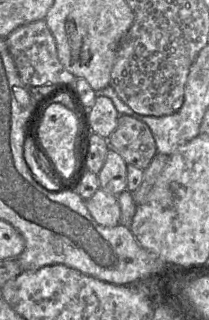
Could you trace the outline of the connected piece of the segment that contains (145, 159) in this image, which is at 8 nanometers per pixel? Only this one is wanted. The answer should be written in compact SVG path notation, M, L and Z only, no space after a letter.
M119 115L117 127L107 142L109 149L116 151L127 165L143 172L157 154L156 143L148 126L128 115Z

